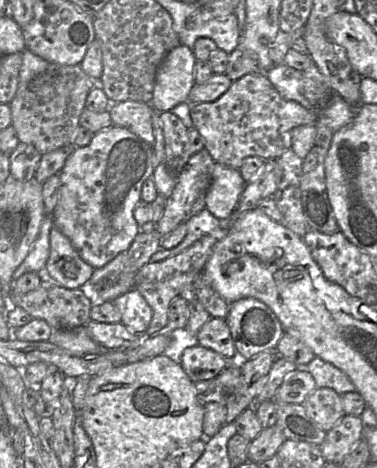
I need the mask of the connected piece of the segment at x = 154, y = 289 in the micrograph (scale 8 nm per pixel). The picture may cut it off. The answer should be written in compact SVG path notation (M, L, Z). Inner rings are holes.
M224 224L222 229L204 235L181 253L162 261L150 261L136 273L134 288L142 294L152 309L152 319L146 330L146 336L155 335L167 327L171 301L180 296L182 290L187 285L193 284L202 274L214 245L226 234L226 228L227 225Z

